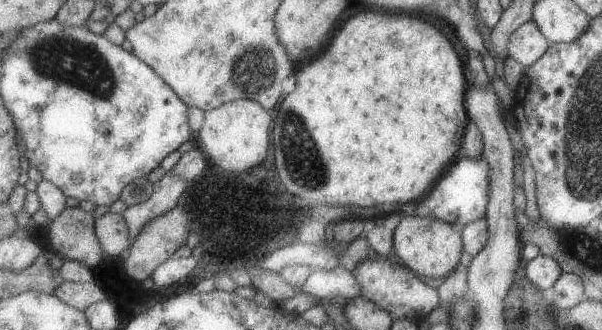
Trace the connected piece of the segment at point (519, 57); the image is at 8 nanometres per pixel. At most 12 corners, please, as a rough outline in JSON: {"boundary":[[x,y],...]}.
{"boundary":[[530,20],[515,29],[507,56],[529,67],[550,43]]}

